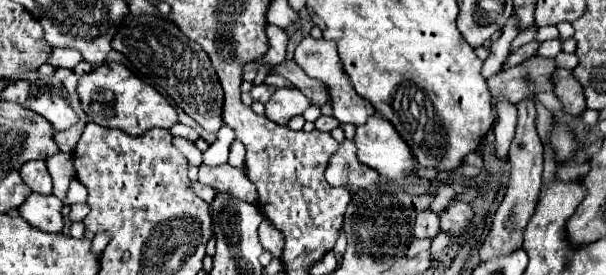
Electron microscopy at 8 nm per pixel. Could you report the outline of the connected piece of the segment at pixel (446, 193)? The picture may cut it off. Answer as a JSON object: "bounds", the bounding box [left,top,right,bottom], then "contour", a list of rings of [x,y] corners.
{"bounds":[429,185,456,213],"contour":[[[443,185],[437,187],[436,197],[431,203],[429,209],[435,213],[439,213],[454,196],[456,192],[452,190],[450,185]]]}

